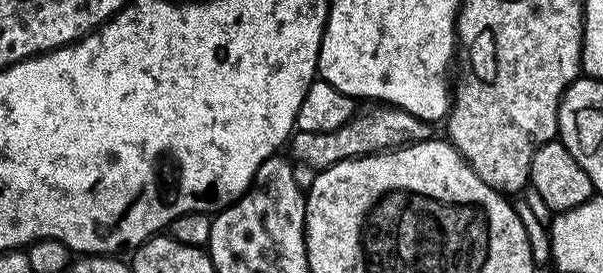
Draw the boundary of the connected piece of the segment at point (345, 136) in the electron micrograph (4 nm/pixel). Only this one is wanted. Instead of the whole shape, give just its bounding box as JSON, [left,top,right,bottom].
[288,103,435,171]

